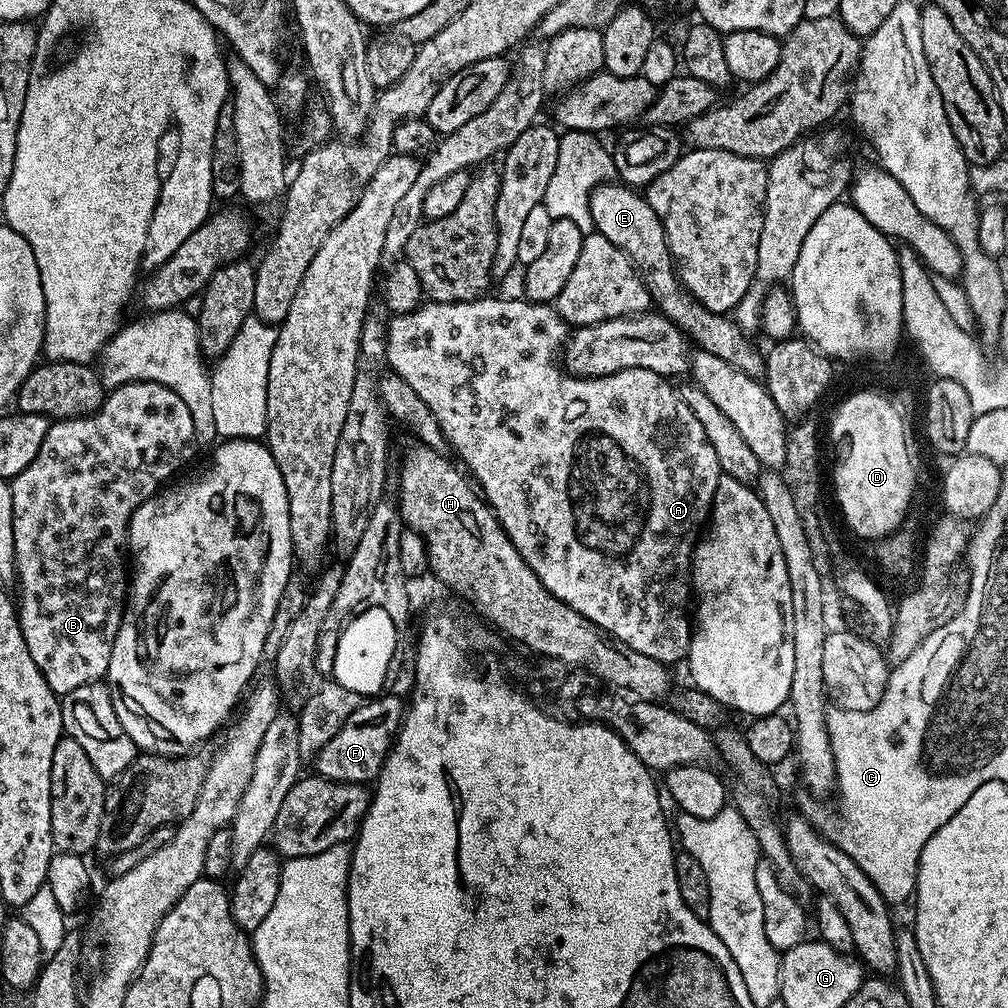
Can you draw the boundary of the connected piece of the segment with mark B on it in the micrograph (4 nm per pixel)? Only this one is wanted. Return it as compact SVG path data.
M130 382L111 389L104 397L103 406L98 411L91 412L89 416L49 423L46 438L38 454L34 454L34 462L30 462L30 466L26 466L22 474L11 477L14 498L14 558L16 559L16 580L18 585L20 584L20 600L18 596L20 629L22 638L26 642L26 650L30 650L30 658L34 658L34 666L38 666L42 678L46 678L50 690L56 693L57 697L62 698L70 690L78 690L78 686L95 684L107 677L110 654L114 650L114 638L124 617L126 593L130 588L129 573L124 573L128 523L134 510L138 510L142 502L156 495L161 485L171 481L175 477L172 475L195 454L196 448L198 449L198 441L194 430L194 418L190 410L186 410L186 402L182 402L182 398L174 394L174 390L158 382Z

